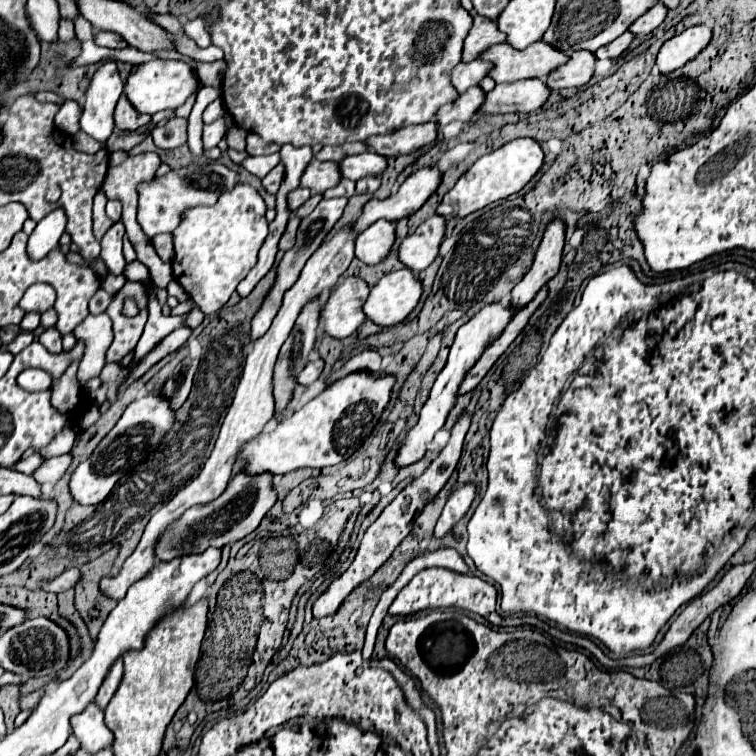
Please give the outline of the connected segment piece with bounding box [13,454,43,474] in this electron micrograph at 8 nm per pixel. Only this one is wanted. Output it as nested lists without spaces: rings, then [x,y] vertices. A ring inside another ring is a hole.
[[[33,454],[33,456],[29,456],[29,458],[21,458],[21,460],[13,466],[13,470],[19,470],[19,472],[25,472],[25,474],[31,474],[41,462],[43,462],[43,458],[41,458],[39,454]]]

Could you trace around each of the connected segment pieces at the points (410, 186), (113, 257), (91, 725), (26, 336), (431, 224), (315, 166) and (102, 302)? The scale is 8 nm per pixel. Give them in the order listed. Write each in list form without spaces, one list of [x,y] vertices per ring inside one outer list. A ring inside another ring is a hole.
[[[427,166],[415,170],[397,190],[397,194],[385,198],[385,200],[369,200],[363,208],[363,214],[353,222],[353,228],[357,232],[363,232],[373,222],[385,218],[391,222],[397,222],[405,216],[415,214],[427,198],[437,190],[441,184],[441,172],[439,166]]]
[[[115,222],[107,234],[101,238],[101,258],[105,262],[105,268],[109,274],[123,274],[125,268],[125,260],[123,260],[123,252],[121,252],[121,240],[123,240],[125,228],[123,222]]]
[[[91,702],[81,714],[73,716],[73,734],[87,752],[99,752],[113,742],[113,734],[105,726],[103,718],[105,714],[95,702]]]
[[[22,330],[20,334],[9,344],[6,349],[13,355],[18,354],[29,346],[34,340],[34,335],[32,332]]]
[[[431,216],[409,234],[399,246],[399,262],[411,272],[425,270],[439,254],[439,244],[445,234],[445,220]]]
[[[313,160],[305,168],[305,174],[301,176],[301,188],[309,188],[313,192],[325,192],[327,188],[333,188],[335,184],[339,184],[339,180],[341,180],[341,174],[335,162]]]
[[[100,288],[89,302],[89,312],[95,315],[104,312],[111,303],[112,298],[113,295],[104,292],[104,290]]]

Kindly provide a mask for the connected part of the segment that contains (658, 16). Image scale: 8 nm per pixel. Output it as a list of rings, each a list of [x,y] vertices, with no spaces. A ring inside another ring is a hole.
[[[657,2],[657,6],[649,8],[641,18],[637,18],[637,20],[633,22],[633,26],[629,26],[629,32],[635,34],[635,36],[639,36],[639,34],[649,34],[649,32],[653,32],[653,30],[663,22],[665,14],[667,14],[667,8],[665,8],[661,2]]]

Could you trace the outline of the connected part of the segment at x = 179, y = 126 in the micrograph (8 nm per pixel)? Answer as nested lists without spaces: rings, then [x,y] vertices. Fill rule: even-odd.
[[[171,118],[165,126],[157,126],[153,132],[153,142],[161,150],[173,150],[187,142],[187,120]]]

